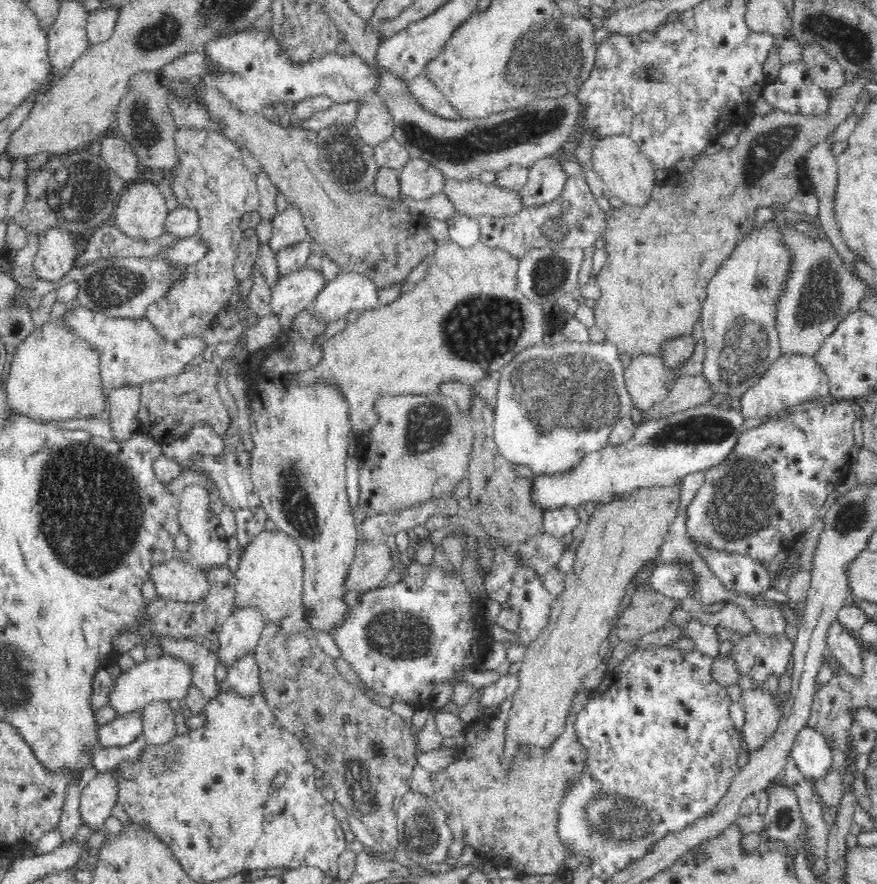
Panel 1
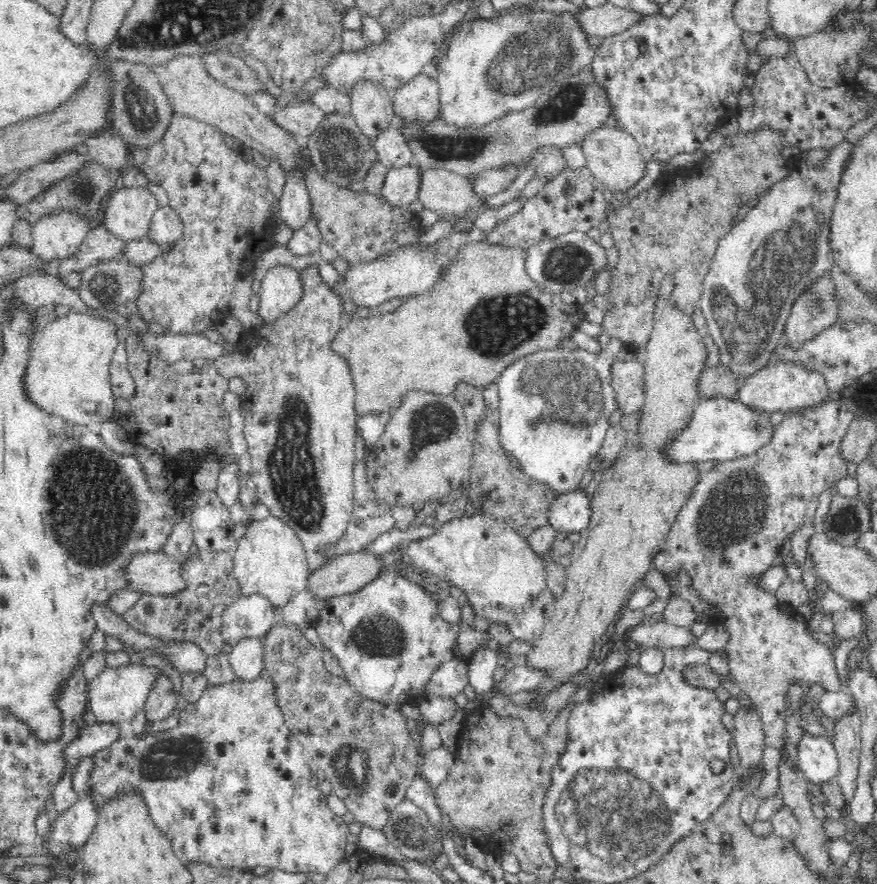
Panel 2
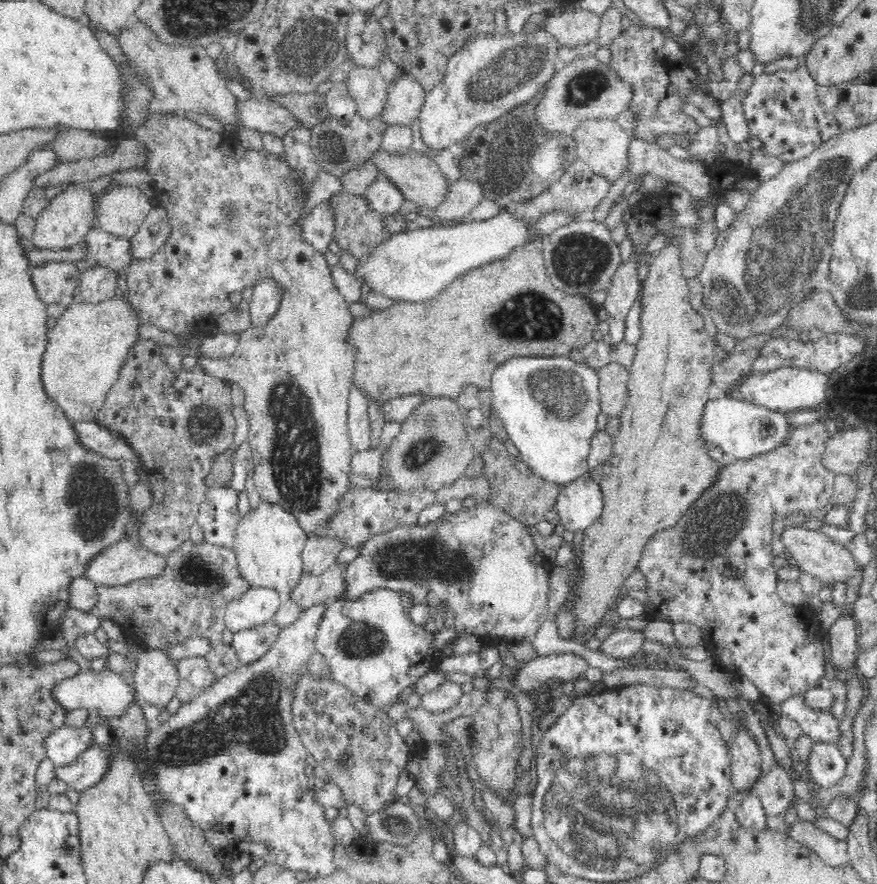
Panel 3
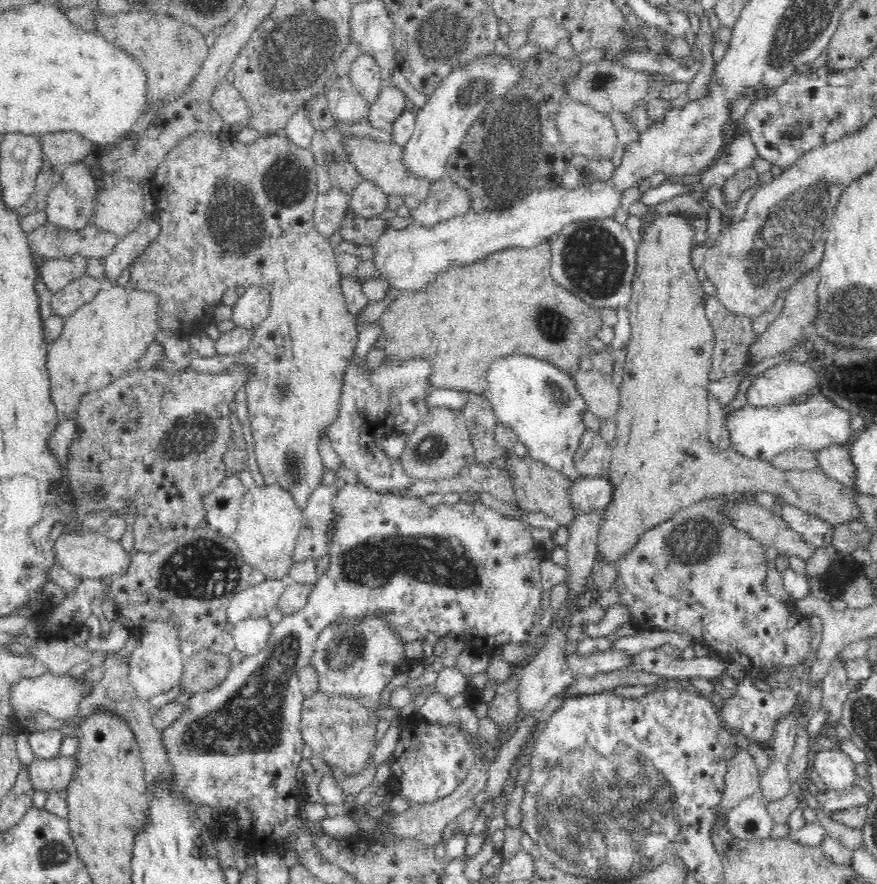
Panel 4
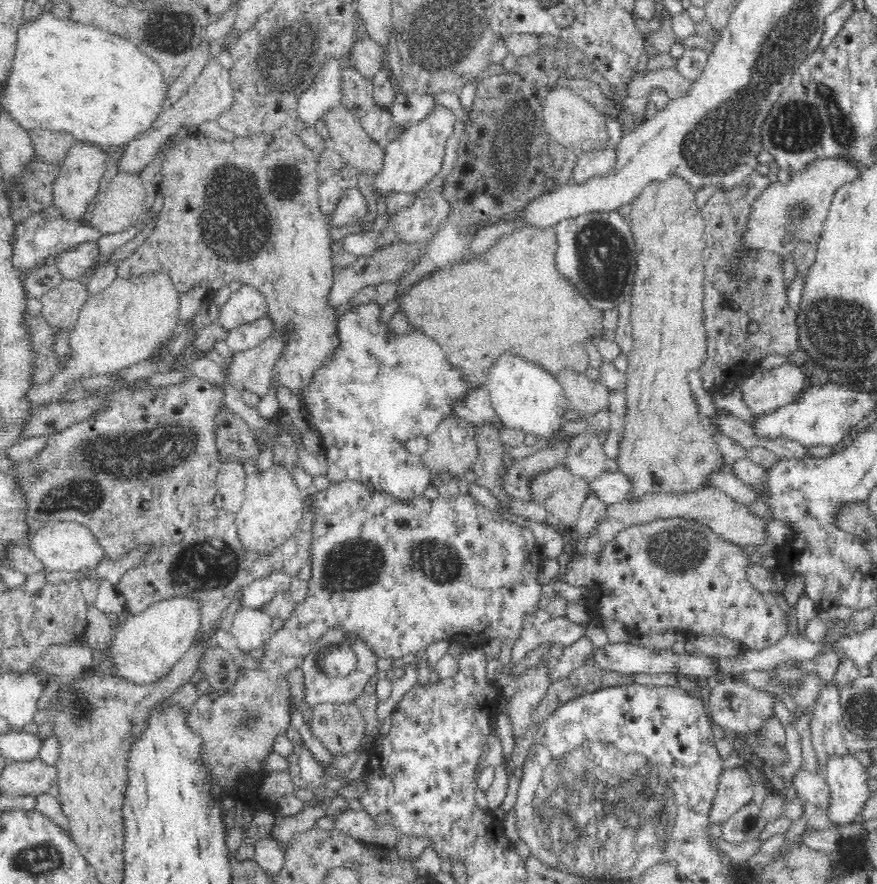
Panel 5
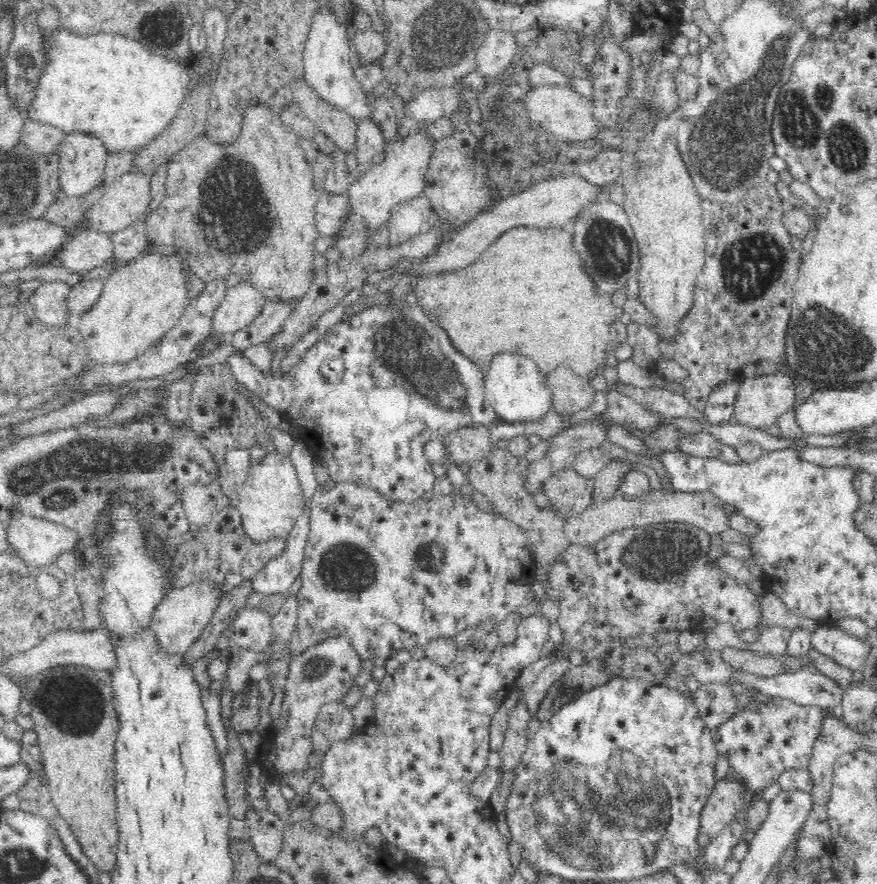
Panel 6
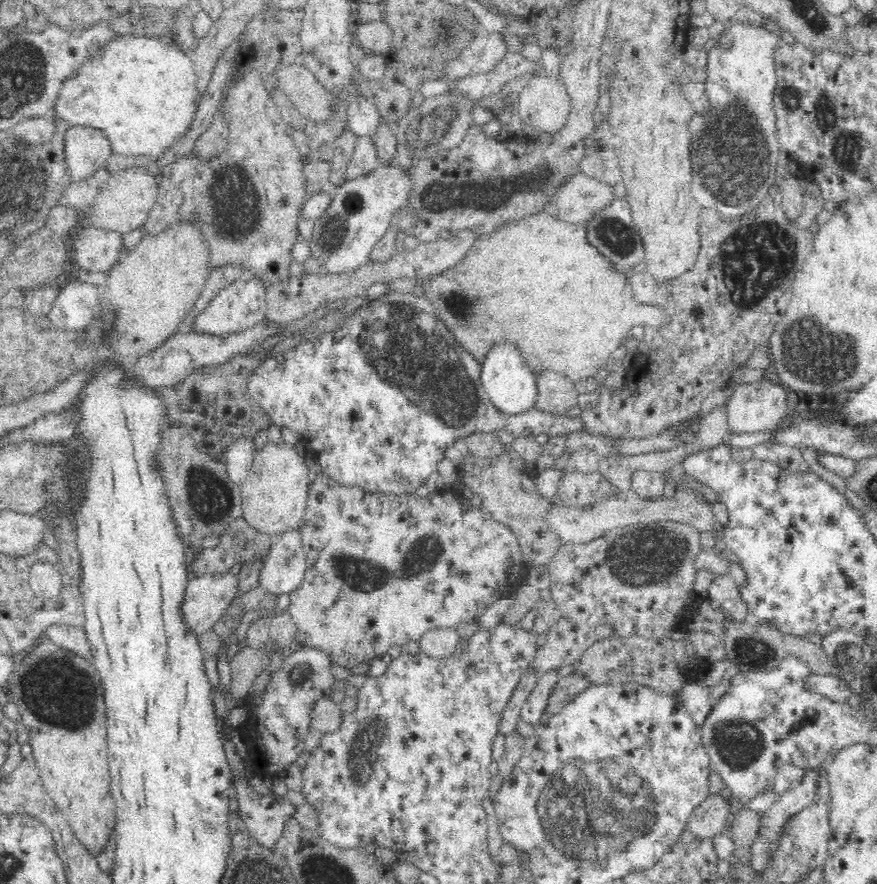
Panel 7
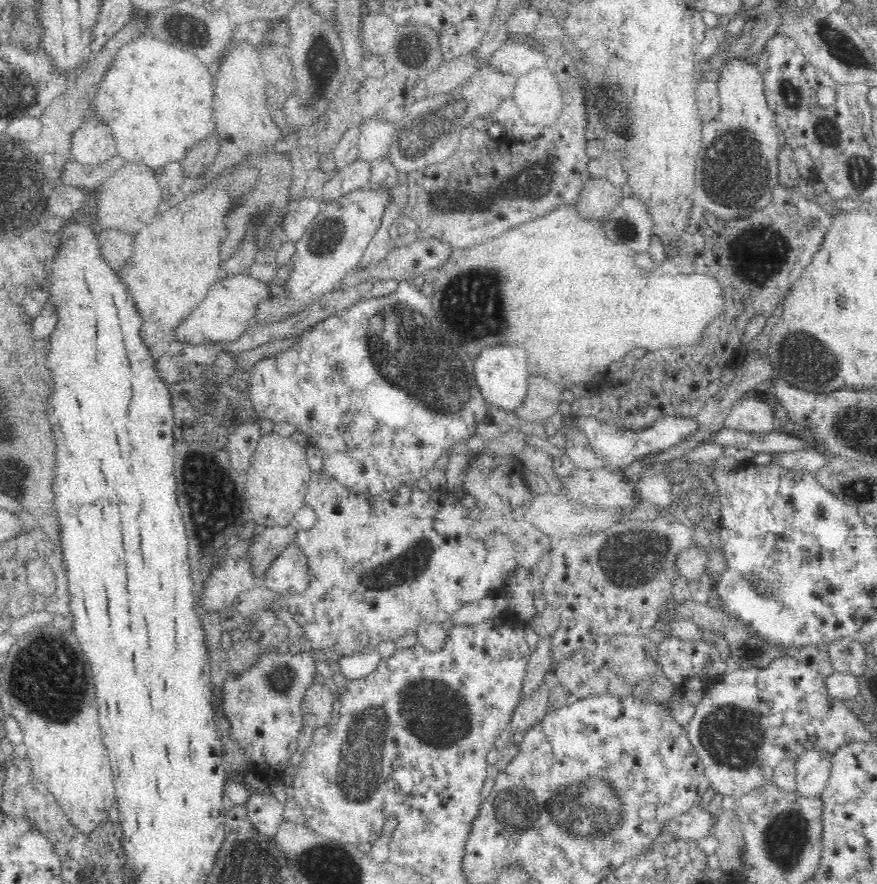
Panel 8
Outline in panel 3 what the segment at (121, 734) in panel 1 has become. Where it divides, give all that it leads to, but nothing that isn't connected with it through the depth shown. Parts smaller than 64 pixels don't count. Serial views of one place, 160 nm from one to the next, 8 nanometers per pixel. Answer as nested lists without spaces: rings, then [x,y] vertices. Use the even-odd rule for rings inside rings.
[[[67,725],[54,728],[44,738],[45,758],[49,758],[55,767],[72,764],[93,741],[93,730],[84,726],[78,729]]]

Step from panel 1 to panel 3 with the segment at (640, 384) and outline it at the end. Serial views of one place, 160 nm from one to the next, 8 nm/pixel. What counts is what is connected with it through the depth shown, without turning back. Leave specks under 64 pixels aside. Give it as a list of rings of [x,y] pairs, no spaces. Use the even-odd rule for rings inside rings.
[[[615,359],[611,364],[596,369],[600,412],[609,417],[618,416],[627,399],[626,383],[629,370],[621,367]]]

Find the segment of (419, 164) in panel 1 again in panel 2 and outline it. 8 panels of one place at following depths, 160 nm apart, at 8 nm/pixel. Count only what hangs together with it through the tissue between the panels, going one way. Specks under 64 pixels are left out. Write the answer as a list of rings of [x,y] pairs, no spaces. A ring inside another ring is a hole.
[[[413,163],[403,167],[392,167],[387,170],[380,195],[388,206],[408,208],[418,200],[419,169]]]

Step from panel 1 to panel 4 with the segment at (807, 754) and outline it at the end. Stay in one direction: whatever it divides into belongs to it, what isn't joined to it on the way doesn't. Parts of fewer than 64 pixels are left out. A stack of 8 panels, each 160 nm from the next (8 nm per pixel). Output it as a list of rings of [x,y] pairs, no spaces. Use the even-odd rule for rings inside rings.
[[[838,748],[818,752],[813,756],[811,763],[828,789],[850,789],[858,784],[855,763],[848,753]]]

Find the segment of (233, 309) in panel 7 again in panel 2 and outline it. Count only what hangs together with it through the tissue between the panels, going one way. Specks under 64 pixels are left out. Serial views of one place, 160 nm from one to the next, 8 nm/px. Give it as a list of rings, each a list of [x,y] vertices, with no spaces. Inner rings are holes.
[[[288,266],[268,270],[260,282],[259,295],[258,316],[266,325],[272,324],[296,306],[296,302],[302,296],[302,284],[297,272]]]

